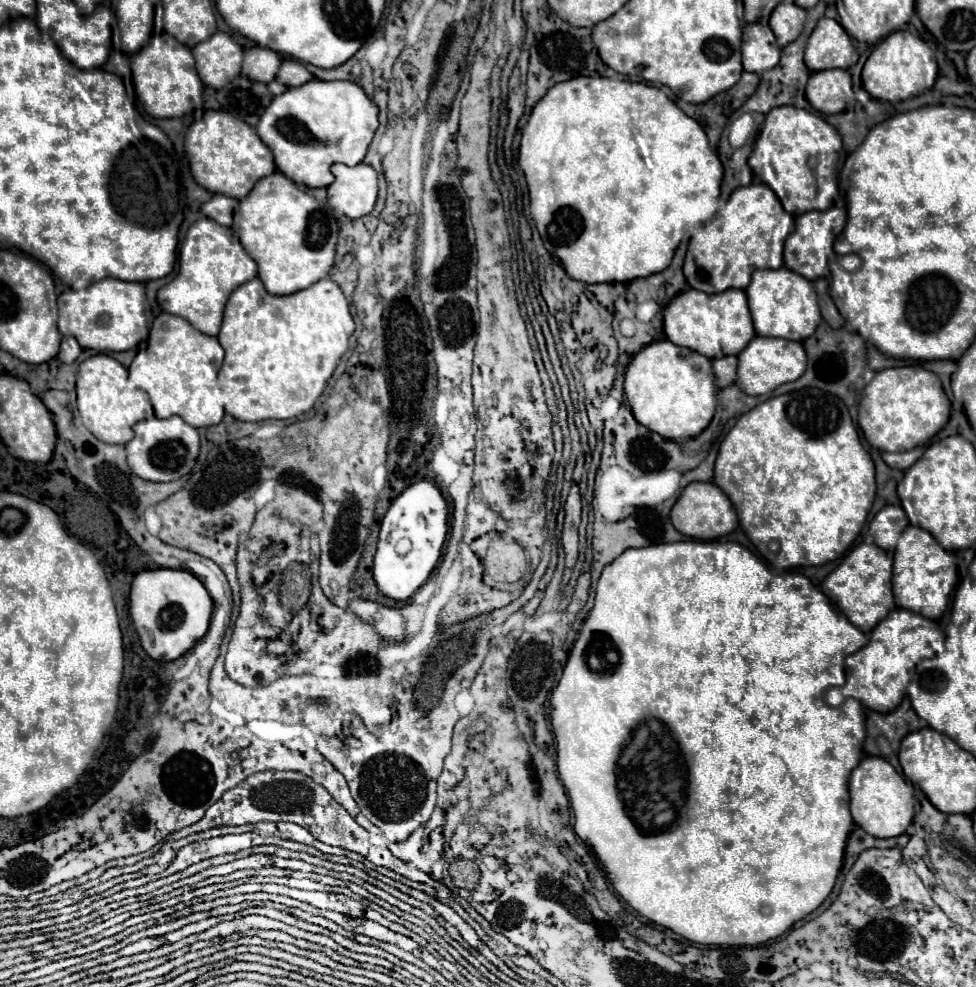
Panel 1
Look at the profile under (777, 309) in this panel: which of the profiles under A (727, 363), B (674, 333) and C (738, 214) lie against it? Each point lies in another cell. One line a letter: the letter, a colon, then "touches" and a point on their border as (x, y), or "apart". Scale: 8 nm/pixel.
A: apart
B: touches (750, 312)
C: touches (761, 268)

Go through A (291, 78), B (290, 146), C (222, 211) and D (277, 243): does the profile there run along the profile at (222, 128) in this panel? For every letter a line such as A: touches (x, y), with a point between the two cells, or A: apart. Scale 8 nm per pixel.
A: apart
B: touches (267, 147)
C: touches (226, 195)
D: touches (256, 182)

